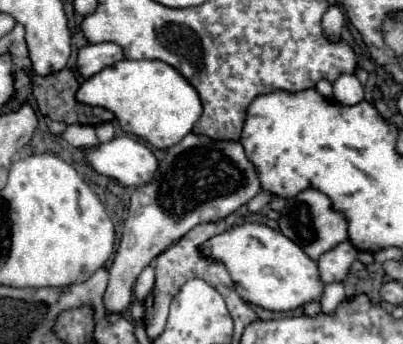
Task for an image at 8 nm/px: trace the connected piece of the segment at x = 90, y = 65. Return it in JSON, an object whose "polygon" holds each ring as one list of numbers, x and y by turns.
{"polygon":[[115,43,85,45,77,53,77,73,81,77,93,77,101,69,115,65,121,59,123,59,123,51]]}

